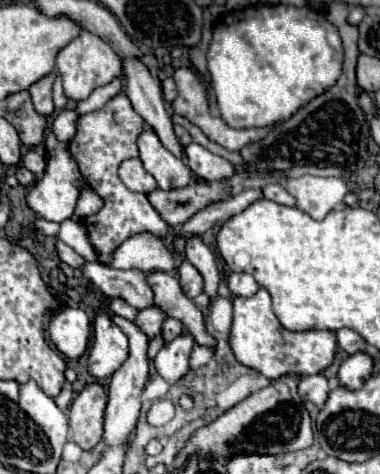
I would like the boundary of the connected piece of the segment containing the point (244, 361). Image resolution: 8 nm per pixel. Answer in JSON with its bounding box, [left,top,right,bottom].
[229,287,337,381]

